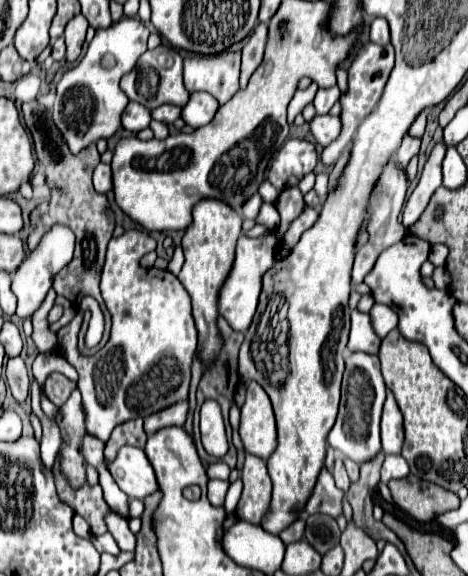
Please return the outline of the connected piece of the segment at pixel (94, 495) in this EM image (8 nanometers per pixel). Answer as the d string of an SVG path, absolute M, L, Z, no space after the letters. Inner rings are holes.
M62 476L56 478L56 490L58 490L58 498L66 504L70 504L92 528L94 536L100 536L106 532L106 524L104 524L104 514L110 510L108 504L104 502L104 498L100 498L100 486L90 488L88 484L84 484L80 490L72 490L66 480Z

